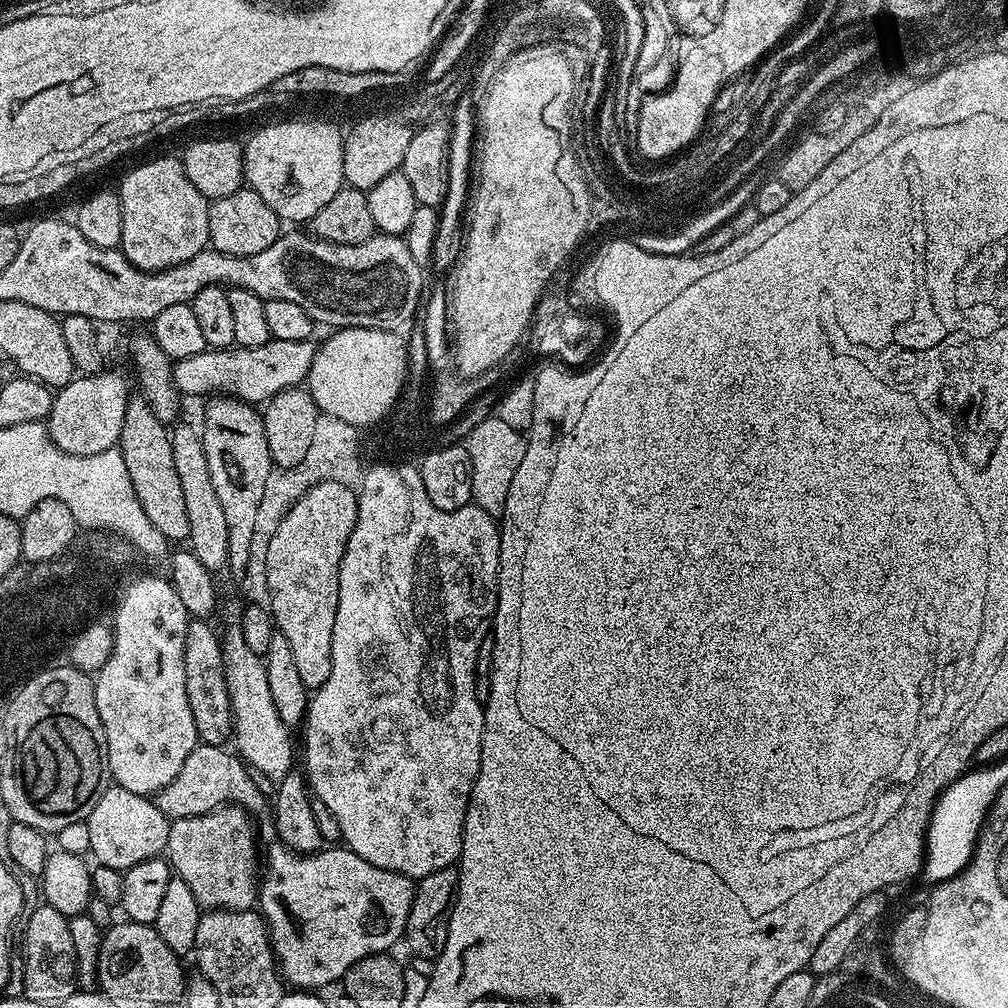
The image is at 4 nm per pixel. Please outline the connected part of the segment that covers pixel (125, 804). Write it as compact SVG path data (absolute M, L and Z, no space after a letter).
M119 786L105 790L86 823L90 830L91 859L96 864L110 866L122 873L138 866L138 862L157 859L168 846L170 821L162 810L158 810L155 799L130 794L130 790Z

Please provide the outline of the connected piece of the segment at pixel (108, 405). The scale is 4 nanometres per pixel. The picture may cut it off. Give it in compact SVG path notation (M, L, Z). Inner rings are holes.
M111 370L93 376L77 375L65 388L55 393L46 421L48 436L71 456L102 454L116 448L129 399L128 380L124 376L116 377Z

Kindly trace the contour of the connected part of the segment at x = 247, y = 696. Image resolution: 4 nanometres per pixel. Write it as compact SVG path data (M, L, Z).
M238 622L232 623L226 634L223 633L221 644L227 690L231 698L232 740L235 740L237 748L235 751L257 775L268 778L272 784L277 784L286 774L293 771L294 750L290 738L291 731L278 718L278 710L274 707L270 686L267 685L263 657L246 645Z

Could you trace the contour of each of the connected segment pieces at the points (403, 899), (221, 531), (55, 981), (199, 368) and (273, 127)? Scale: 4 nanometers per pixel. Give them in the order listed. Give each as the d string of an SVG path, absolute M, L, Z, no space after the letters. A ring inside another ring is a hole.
M273 842L268 848L268 853L263 853L262 860L268 863L268 869L263 869L262 875L258 880L258 911L264 917L264 921L268 928L268 937L271 940L273 954L276 956L276 962L279 965L279 973L281 977L296 990L324 990L327 984L343 981L344 975L352 966L360 959L367 956L387 953L392 950L396 943L401 943L404 931L406 930L406 922L410 918L410 906L414 906L414 894L416 893L416 884L411 876L406 874L398 874L394 870L382 870L378 866L374 866L370 862L366 862L366 858L362 858L358 854L354 854L351 848L347 846L328 846L318 852L295 852L292 848L288 848L279 842Z
M180 422L171 429L172 449L174 450L174 470L182 482L182 495L186 498L186 518L190 518L190 534L187 543L190 550L206 566L206 570L219 574L228 568L228 535L226 518L222 514L222 502L214 494L214 482L210 482L210 466L206 462L204 443L200 432L192 424Z
M41 903L23 921L24 924L24 992L23 999L34 1002L62 1002L76 991L76 959L70 938L69 917L58 914L54 906Z
M315 339L302 342L267 340L257 348L233 346L219 350L206 350L194 358L182 358L172 365L174 382L185 397L209 394L227 394L253 406L263 405L287 388L301 387L308 379L308 371L316 357Z
M331 123L268 124L264 132L256 132L244 149L244 179L247 187L264 196L264 201L280 213L281 221L312 219L337 188L345 187L342 170L344 137Z

